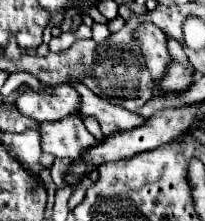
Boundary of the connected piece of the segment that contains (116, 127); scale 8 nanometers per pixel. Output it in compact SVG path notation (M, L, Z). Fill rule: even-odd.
M71 82L71 86L81 94L81 116L93 116L101 124L103 136L127 132L131 128L137 128L145 122L143 116L129 112L123 106L115 106L109 100L93 94L85 84L81 82Z

